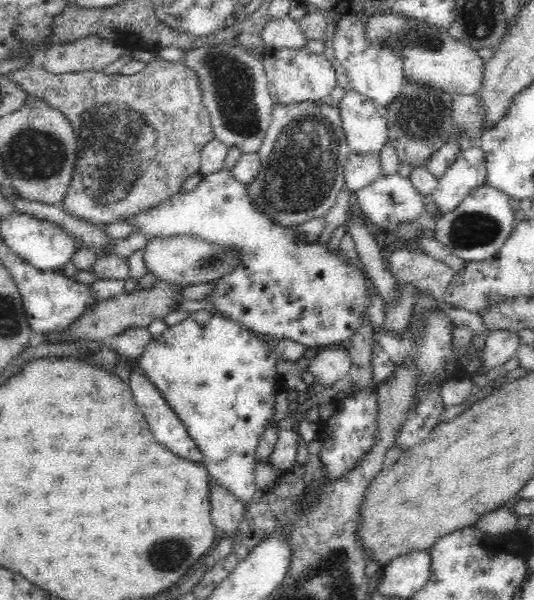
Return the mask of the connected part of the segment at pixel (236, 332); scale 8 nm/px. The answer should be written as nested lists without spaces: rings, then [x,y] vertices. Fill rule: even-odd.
[[[200,310],[188,315],[175,327],[166,328],[157,339],[152,338],[146,345],[144,353],[138,358],[121,355],[108,345],[93,344],[88,355],[84,355],[79,361],[110,371],[116,363],[121,365],[125,363],[131,374],[141,373],[151,381],[169,408],[178,415],[178,420],[186,427],[189,437],[197,445],[198,451],[202,454],[201,464],[206,468],[209,478],[222,489],[227,489],[232,497],[247,505],[259,495],[255,484],[256,447],[264,431],[272,425],[271,422],[275,423],[276,395],[286,390],[276,370],[277,359],[271,345],[241,322]]]

